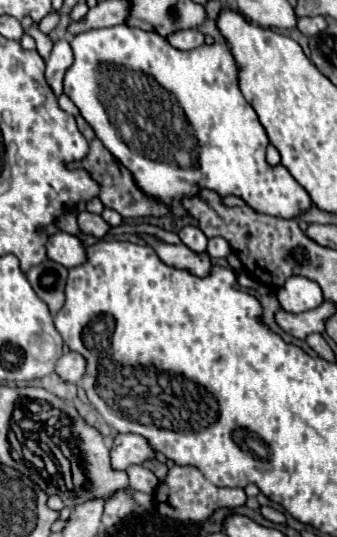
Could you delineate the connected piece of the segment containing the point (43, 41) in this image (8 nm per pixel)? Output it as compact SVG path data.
M34 24L34 26L30 26L28 28L28 34L36 40L36 50L40 52L40 56L46 60L48 56L50 56L50 50L52 50L52 46L54 46L54 42L52 42L52 38L48 36L48 34L44 34L44 32L40 32L38 30L38 26Z

